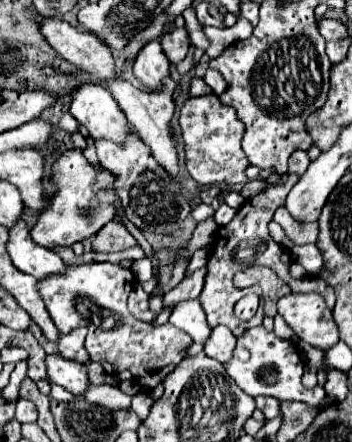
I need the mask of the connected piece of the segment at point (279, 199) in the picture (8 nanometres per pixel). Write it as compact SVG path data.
M289 174L287 180L283 184L267 184L263 192L259 192L257 196L253 196L249 202L245 202L245 206L237 212L237 216L231 220L233 224L233 232L227 236L227 240L223 244L219 244L217 248L213 248L211 252L211 258L207 262L207 276L205 276L205 284L203 284L203 292L199 296L199 302L207 314L207 322L211 328L215 326L221 326L225 324L235 336L241 336L241 332L247 332L249 328L255 328L255 326L261 326L263 324L263 306L259 306L257 314L249 320L249 322L239 322L235 316L233 316L233 306L239 298L247 296L249 290L241 290L241 288L235 288L233 286L233 276L239 272L239 270L245 270L249 266L255 266L255 264L261 264L261 266L267 266L271 268L285 284L289 284L291 292L297 294L297 292L317 292L325 298L325 304L329 310L333 310L335 306L335 294L333 294L333 288L329 284L325 284L321 278L317 280L317 276L305 276L301 280L293 280L287 276L287 270L289 270L289 264L293 262L291 254L287 248L279 246L275 240L271 240L269 236L269 230L267 230L267 224L271 222L273 218L273 212L285 204L285 196L289 194L289 190L293 188L293 184L299 180L299 176L295 174Z

